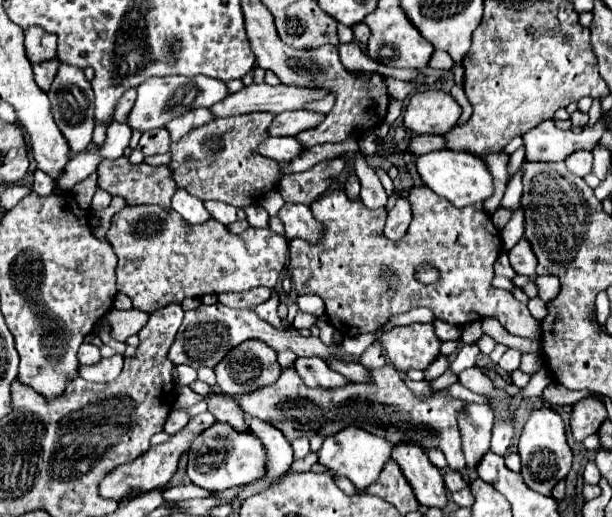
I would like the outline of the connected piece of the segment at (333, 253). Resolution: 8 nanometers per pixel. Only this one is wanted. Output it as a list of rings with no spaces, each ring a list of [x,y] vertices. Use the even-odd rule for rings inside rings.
[[[421,186],[421,188],[417,188],[417,190],[421,190],[421,218],[419,218],[419,220],[421,220],[421,230],[417,230],[417,228],[415,228],[415,230],[409,230],[407,236],[403,236],[403,240],[399,240],[399,242],[391,242],[391,240],[387,240],[387,238],[383,236],[383,224],[385,224],[385,216],[387,216],[387,212],[385,212],[383,208],[379,208],[379,212],[377,212],[377,210],[367,210],[361,202],[351,202],[351,200],[347,200],[347,196],[345,196],[343,190],[327,192],[327,194],[323,194],[317,202],[313,202],[313,204],[311,204],[313,216],[315,216],[317,220],[323,220],[323,224],[327,224],[327,240],[325,240],[319,248],[311,248],[311,244],[303,244],[303,240],[291,240],[291,242],[289,242],[289,266],[287,266],[287,270],[289,270],[289,274],[291,274],[291,280],[293,280],[295,290],[297,290],[299,294],[319,294],[319,296],[323,298],[323,302],[325,302],[325,316],[327,316],[329,322],[331,322],[343,336],[347,336],[347,338],[349,338],[349,336],[367,334],[367,332],[375,332],[375,330],[379,330],[391,316],[401,314],[401,312],[407,312],[407,310],[417,308],[417,306],[427,306],[427,308],[431,308],[439,320],[443,320],[443,322],[447,322],[447,324],[453,324],[453,326],[467,326],[467,324],[471,324],[471,322],[475,322],[475,320],[481,320],[483,316],[495,316],[495,318],[499,318],[501,326],[503,326],[507,332],[511,332],[511,334],[515,334],[515,336],[523,336],[523,338],[537,338],[541,324],[531,316],[531,312],[527,310],[527,304],[525,304],[525,302],[517,302],[509,290],[497,290],[497,288],[491,286],[493,264],[495,264],[495,260],[497,260],[497,250],[501,252],[503,244],[501,244],[501,232],[493,226],[491,216],[483,212],[483,204],[473,204],[473,206],[467,206],[467,208],[455,208],[449,200],[443,200],[441,196],[437,196],[435,192],[431,192],[427,186]],[[419,264],[433,264],[435,268],[439,268],[441,278],[439,278],[435,284],[429,284],[429,286],[427,286],[427,284],[421,284],[421,282],[415,278],[415,268],[417,268]]]

